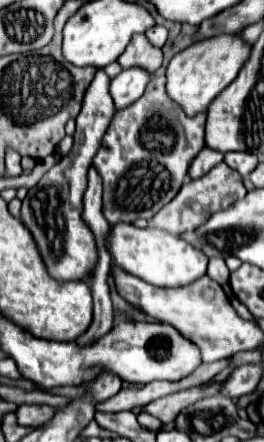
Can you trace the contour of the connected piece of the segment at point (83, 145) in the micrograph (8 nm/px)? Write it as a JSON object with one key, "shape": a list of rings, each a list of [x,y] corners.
{"shape":[[[99,70],[85,94],[81,114],[77,116],[77,130],[73,136],[73,148],[63,156],[41,180],[37,186],[29,188],[23,206],[21,222],[31,230],[31,236],[37,244],[37,250],[43,258],[43,264],[51,278],[69,282],[69,280],[87,280],[97,262],[97,242],[91,234],[91,228],[83,222],[83,194],[87,188],[87,170],[101,146],[101,138],[115,114],[115,104],[109,94],[109,76]]]}

